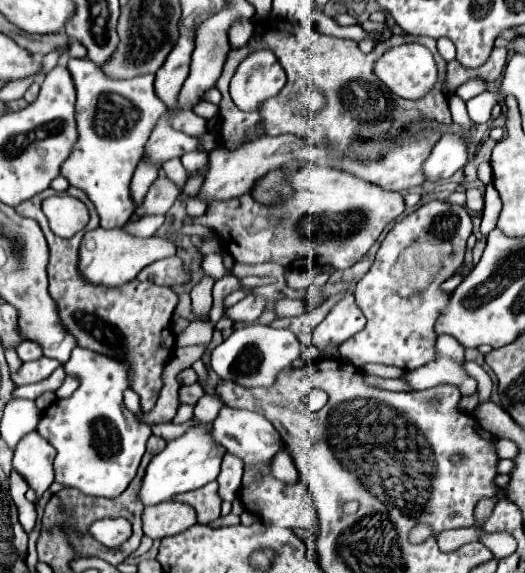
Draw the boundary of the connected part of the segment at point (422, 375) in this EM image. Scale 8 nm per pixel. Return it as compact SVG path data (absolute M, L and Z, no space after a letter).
M438 337L436 359L402 377L414 389L430 389L436 385L454 385L462 395L476 393L476 379L464 369L464 347L452 337Z

